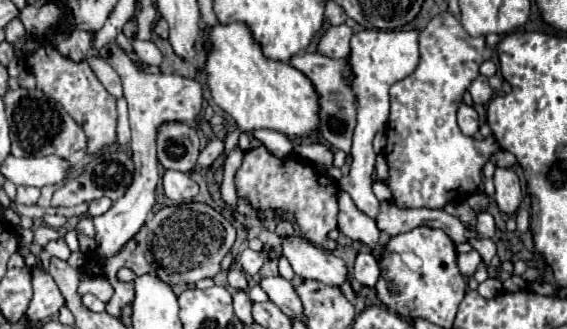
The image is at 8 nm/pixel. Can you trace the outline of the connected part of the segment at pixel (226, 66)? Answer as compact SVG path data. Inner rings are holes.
M233 22L227 26L217 24L211 30L211 40L207 44L211 48L211 56L207 58L207 66L205 66L207 86L211 88L213 100L237 122L241 132L265 128L265 130L275 130L275 132L287 134L291 138L307 138L319 130L319 124L321 124L319 94L315 92L313 82L303 72L293 68L291 64L265 58L245 24L241 24L241 22Z

